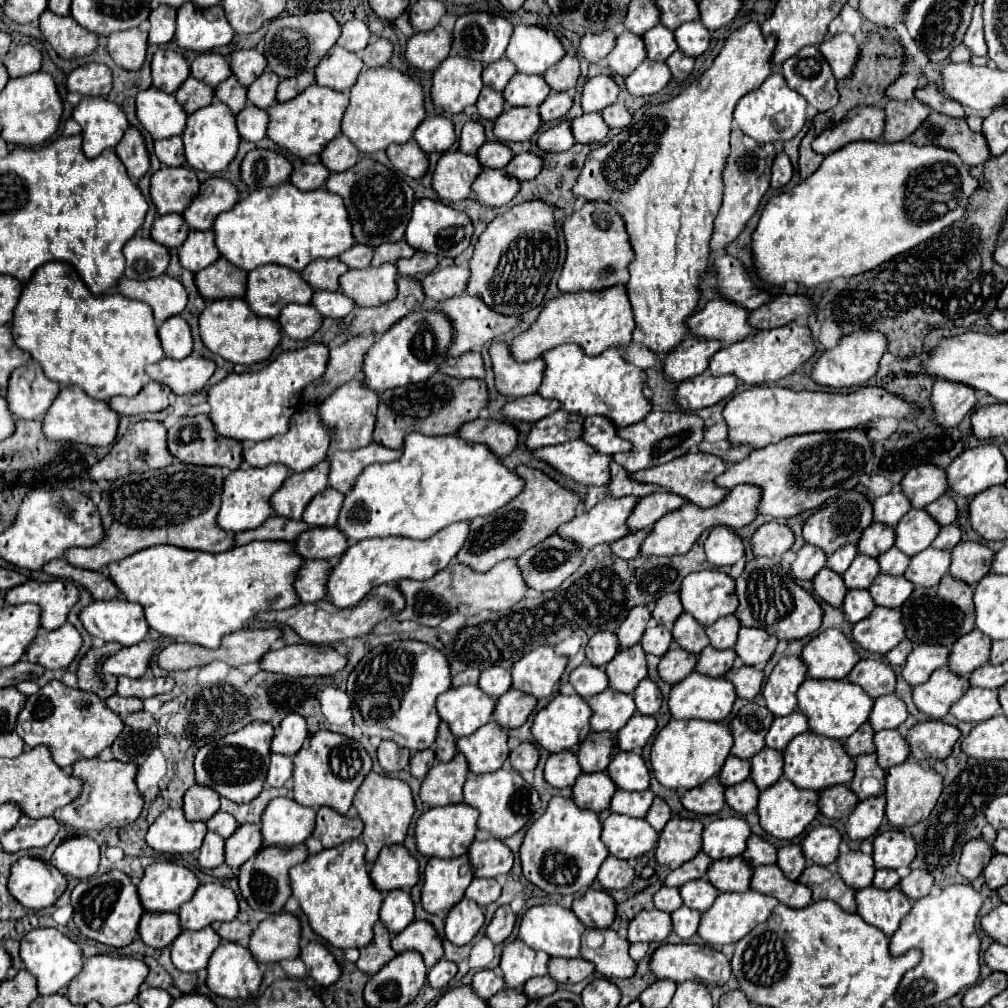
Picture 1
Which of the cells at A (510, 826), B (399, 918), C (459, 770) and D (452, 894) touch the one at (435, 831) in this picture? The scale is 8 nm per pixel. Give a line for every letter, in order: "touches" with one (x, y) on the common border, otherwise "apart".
A: touches (476, 809)
B: apart
C: touches (445, 805)
D: touches (448, 858)

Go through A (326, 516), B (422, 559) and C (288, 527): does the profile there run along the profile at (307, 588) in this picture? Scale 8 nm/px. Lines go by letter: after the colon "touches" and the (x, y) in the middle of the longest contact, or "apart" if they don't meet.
A: apart
B: touches (328, 579)
C: apart

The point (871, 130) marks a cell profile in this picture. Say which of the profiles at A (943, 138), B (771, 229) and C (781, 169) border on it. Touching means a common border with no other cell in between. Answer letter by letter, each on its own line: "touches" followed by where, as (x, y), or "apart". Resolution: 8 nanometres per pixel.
A: apart
B: touches (852, 142)
C: apart

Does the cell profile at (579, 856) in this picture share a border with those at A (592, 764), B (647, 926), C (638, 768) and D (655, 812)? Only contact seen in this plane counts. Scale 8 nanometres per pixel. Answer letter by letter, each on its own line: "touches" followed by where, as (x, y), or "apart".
A: apart
B: apart
C: apart
D: apart

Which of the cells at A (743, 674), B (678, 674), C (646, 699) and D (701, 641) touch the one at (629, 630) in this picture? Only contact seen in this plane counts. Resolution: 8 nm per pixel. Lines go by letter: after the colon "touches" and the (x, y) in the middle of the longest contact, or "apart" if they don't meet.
A: apart
B: apart
C: apart
D: apart

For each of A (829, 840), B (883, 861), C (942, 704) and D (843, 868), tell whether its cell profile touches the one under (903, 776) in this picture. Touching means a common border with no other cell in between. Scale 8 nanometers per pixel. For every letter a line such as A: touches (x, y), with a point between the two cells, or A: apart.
A: apart
B: touches (898, 828)
C: apart
D: apart

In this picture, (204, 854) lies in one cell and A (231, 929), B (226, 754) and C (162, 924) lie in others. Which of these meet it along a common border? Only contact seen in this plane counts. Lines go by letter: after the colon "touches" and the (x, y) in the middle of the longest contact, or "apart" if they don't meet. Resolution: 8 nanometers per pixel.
A: apart
B: apart
C: apart

